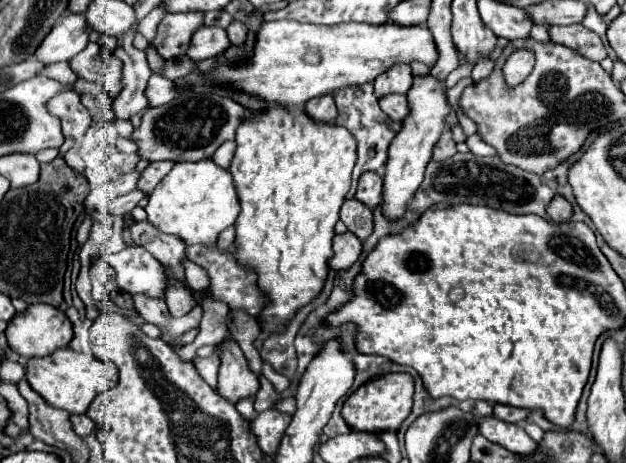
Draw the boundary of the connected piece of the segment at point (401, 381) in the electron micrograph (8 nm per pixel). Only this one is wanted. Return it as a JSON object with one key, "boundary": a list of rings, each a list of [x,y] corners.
{"boundary":[[[387,373],[375,377],[361,385],[355,393],[351,393],[341,409],[343,419],[355,431],[369,431],[369,433],[383,433],[383,431],[397,431],[401,423],[409,417],[413,407],[413,377],[409,373]]]}

